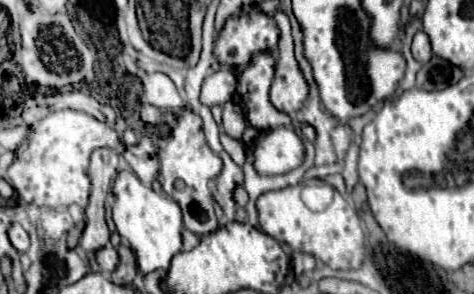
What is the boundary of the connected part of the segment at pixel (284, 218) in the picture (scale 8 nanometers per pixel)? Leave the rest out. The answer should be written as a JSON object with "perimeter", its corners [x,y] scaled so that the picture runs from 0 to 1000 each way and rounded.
{"perimeter":[[[631,626],[605,633],[593,646],[551,660],[542,673],[542,721],[546,721],[546,776],[559,796],[576,803],[580,816],[614,837],[614,850],[660,864],[665,884],[677,884],[703,918],[741,918],[766,898],[774,857],[774,796],[762,741],[715,653],[707,660],[707,687],[698,687],[681,721],[660,721],[635,680]]]}

